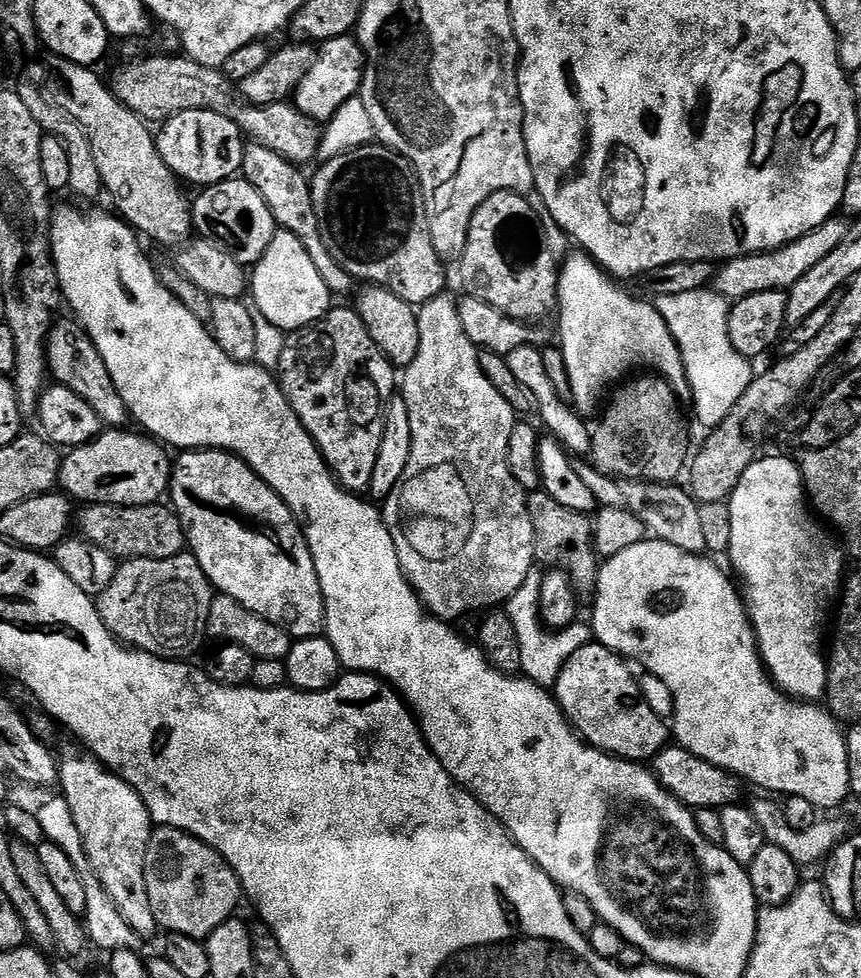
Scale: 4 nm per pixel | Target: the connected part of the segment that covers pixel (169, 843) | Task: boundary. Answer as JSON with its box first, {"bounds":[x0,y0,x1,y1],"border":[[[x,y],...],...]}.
{"bounds":[144,827,242,941],"border":[[[157,827],[150,838],[150,846],[144,863],[146,874],[146,894],[150,894],[150,910],[154,910],[154,918],[165,933],[178,936],[189,936],[195,940],[203,941],[222,922],[233,919],[237,915],[236,907],[242,901],[240,879],[234,870],[206,842],[194,838],[189,832],[177,828]]]}

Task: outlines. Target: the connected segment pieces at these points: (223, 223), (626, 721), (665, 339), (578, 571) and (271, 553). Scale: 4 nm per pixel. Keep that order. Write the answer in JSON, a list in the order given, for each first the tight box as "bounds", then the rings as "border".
[{"bounds":[191,178,278,265],"border":[[[243,178],[209,184],[201,192],[204,193],[197,200],[191,201],[195,235],[226,250],[242,265],[256,265],[278,231],[274,214],[270,214],[270,206],[262,202],[262,194],[258,194],[258,190],[254,190],[254,186]]]},{"bounds":[554,644,670,762],"border":[[[587,644],[570,658],[570,662],[566,662],[554,687],[554,695],[568,723],[593,748],[622,760],[648,762],[669,743],[670,728],[644,701],[644,692],[627,666],[603,644]]]},{"bounds":[556,255,689,414],"border":[[[569,255],[563,261],[556,282],[556,299],[558,301],[558,313],[560,312],[558,344],[560,340],[561,346],[564,347],[564,368],[568,371],[568,388],[572,391],[570,400],[576,411],[587,414],[587,412],[594,411],[596,407],[599,409],[601,407],[600,399],[603,398],[604,391],[606,391],[606,396],[609,389],[619,385],[629,374],[635,373],[636,367],[663,378],[675,390],[677,397],[687,397],[689,395],[688,379],[686,378],[680,348],[670,334],[670,326],[666,326],[662,314],[658,314],[655,303],[649,302],[647,299],[644,299],[645,301],[635,300],[630,293],[623,292],[620,289],[623,287],[603,268],[597,266],[591,256],[579,255]]]},{"bounds":[528,491,600,601],"border":[[[546,491],[528,493],[528,509],[530,510],[530,522],[534,522],[534,534],[536,535],[536,560],[544,563],[545,569],[560,568],[568,575],[574,586],[577,597],[581,601],[591,601],[596,594],[596,580],[600,576],[600,564],[595,552],[592,551],[592,521],[587,515],[578,510],[570,510],[562,506],[560,502],[554,502]]]},{"bounds":[170,450,326,640],"border":[[[184,450],[177,456],[180,457],[175,457],[172,466],[172,483],[170,485],[170,500],[172,496],[172,501],[170,501],[170,504],[175,511],[176,517],[182,522],[184,527],[187,547],[192,555],[196,557],[196,561],[202,566],[202,570],[209,582],[212,583],[213,589],[219,595],[234,598],[234,602],[238,602],[242,606],[246,606],[246,610],[266,618],[266,622],[286,630],[289,636],[296,640],[305,640],[311,636],[321,635],[325,631],[326,625],[324,623],[324,595],[322,594],[322,586],[318,582],[318,570],[314,566],[314,558],[310,554],[301,526],[296,521],[295,516],[292,515],[290,509],[285,506],[283,498],[252,467],[245,464],[239,456],[234,456],[230,452]]]}]

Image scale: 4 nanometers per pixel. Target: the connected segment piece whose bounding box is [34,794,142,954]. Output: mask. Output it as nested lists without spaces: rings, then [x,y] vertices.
[[[55,795],[50,797],[40,809],[36,808],[34,813],[43,832],[43,839],[49,844],[58,846],[58,850],[66,853],[66,858],[70,858],[70,862],[74,862],[74,870],[78,870],[78,878],[82,878],[82,886],[86,886],[86,910],[82,917],[82,923],[89,941],[93,945],[97,944],[105,954],[111,954],[123,948],[135,949],[136,943],[141,943],[142,938],[118,914],[114,902],[110,902],[110,894],[106,894],[106,890],[102,890],[94,870],[90,866],[90,858],[86,858],[82,834],[78,834],[78,826],[74,826],[74,814],[70,814],[70,806],[65,802],[63,795]]]

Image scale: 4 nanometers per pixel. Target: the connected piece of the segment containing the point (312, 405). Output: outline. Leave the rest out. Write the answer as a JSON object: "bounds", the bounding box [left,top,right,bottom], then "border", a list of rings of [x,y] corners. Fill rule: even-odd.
{"bounds":[278,307,398,494],"border":[[[333,307],[317,324],[287,333],[278,379],[336,481],[353,494],[371,489],[384,414],[397,391],[398,372],[370,338],[355,307]]]}

